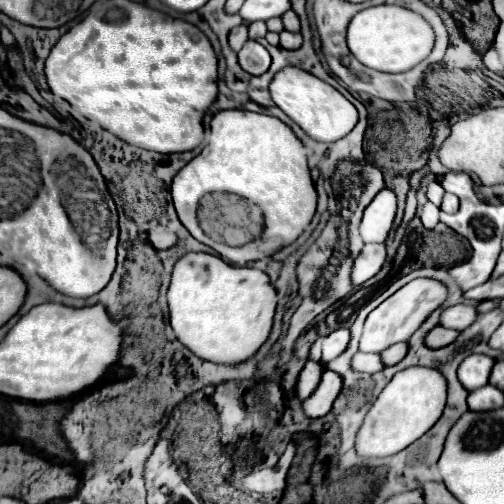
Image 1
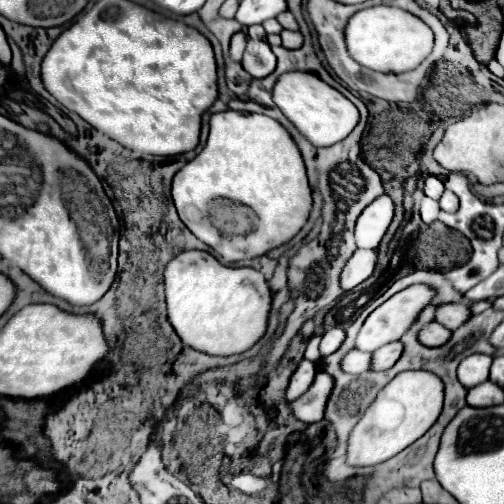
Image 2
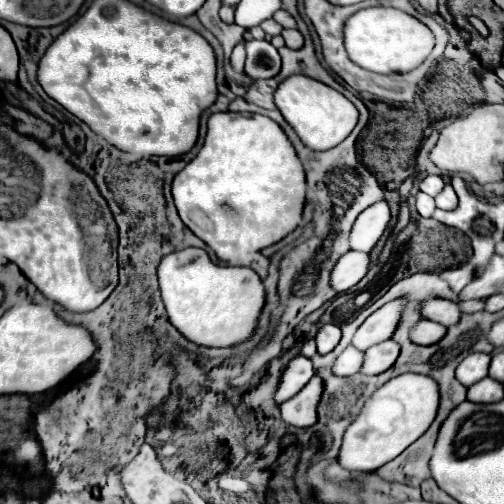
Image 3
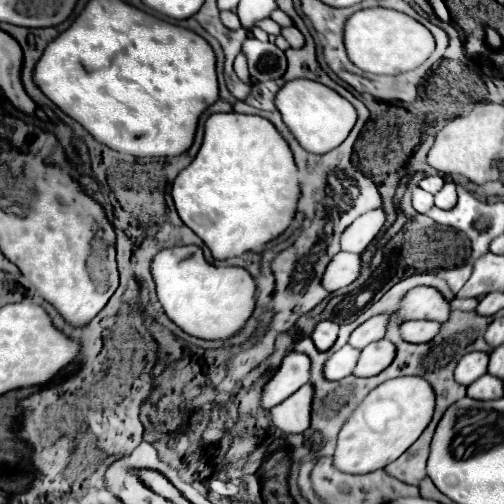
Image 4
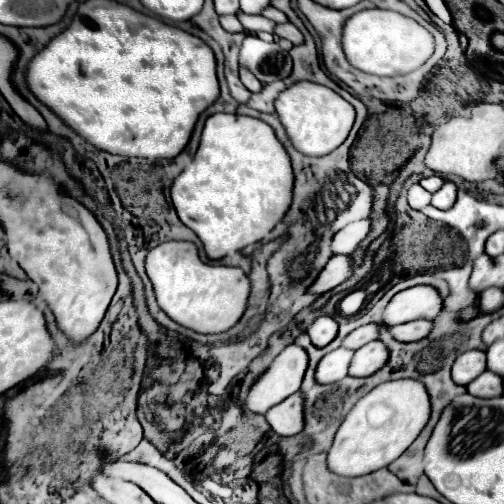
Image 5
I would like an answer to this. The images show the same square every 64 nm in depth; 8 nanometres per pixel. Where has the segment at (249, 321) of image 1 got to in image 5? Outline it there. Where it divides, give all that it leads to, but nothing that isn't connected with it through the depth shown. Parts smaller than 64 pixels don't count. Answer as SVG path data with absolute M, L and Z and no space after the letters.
M168 240L152 248L146 256L146 274L154 286L158 306L178 324L202 334L226 332L244 314L250 280L240 268L210 266L198 258L192 242Z

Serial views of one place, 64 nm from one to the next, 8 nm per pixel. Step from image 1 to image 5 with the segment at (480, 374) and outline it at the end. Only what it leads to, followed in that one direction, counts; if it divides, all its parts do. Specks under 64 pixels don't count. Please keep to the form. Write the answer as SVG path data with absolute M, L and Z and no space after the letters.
M468 350L456 358L452 366L452 380L456 384L468 386L484 370L486 370L486 354L482 350Z

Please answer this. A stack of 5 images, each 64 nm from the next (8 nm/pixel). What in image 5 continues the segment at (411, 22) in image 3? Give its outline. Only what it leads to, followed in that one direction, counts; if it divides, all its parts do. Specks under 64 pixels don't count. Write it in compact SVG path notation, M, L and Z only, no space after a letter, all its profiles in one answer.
M362 10L356 12L342 30L342 48L352 66L366 74L376 76L400 76L420 68L434 52L432 34L418 22L396 14L392 10Z

